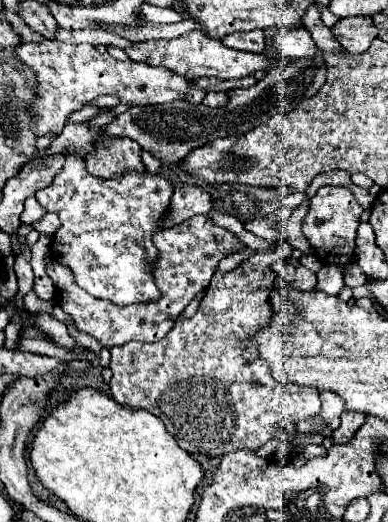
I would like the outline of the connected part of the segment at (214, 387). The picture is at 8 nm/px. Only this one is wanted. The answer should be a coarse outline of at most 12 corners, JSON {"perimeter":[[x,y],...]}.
{"perimeter":[[215,271],[157,343],[111,349],[111,397],[181,449],[259,449],[319,413],[257,359],[277,273]]}

